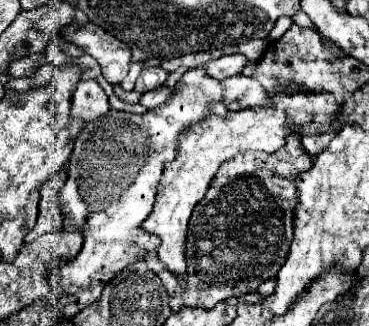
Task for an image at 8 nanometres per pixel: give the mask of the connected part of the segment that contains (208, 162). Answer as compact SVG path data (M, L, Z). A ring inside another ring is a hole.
M272 93L276 99L276 107L268 111L238 111L228 117L208 119L208 123L200 123L200 127L192 127L180 137L180 147L176 161L168 163L164 169L164 179L160 191L156 195L152 215L142 223L146 233L156 235L162 245L158 247L158 259L178 277L178 283L188 289L188 273L186 273L186 229L192 215L192 209L206 195L206 189L216 175L218 167L232 159L238 153L246 151L266 151L274 153L284 147L286 135L322 135L330 129L340 127L338 119L338 103L332 95L304 95L304 93Z

